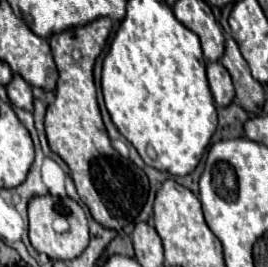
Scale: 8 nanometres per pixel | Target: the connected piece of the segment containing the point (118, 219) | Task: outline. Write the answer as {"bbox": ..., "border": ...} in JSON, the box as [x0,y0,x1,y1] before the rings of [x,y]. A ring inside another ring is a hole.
{"bbox":[45,17,149,231],"border":[[[101,17],[83,27],[73,27],[63,33],[55,33],[49,39],[59,69],[59,81],[55,89],[55,103],[49,105],[45,115],[45,133],[51,151],[57,153],[69,165],[77,193],[81,201],[89,207],[93,219],[101,227],[121,231],[125,225],[133,223],[141,213],[149,195],[149,181],[143,169],[139,169],[127,159],[121,159],[119,153],[111,147],[97,103],[93,65],[109,39],[111,27],[111,19]],[[73,49],[81,49],[81,65],[71,57]]]}

